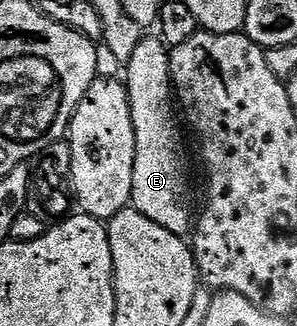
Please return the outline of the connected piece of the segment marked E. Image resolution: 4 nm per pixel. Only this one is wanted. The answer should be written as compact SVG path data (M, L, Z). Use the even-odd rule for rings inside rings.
M157 36L143 39L130 62L124 65L126 77L124 84L128 91L130 110L132 111L132 127L136 135L136 159L132 167L132 208L140 211L152 223L160 223L164 231L172 231L175 235L185 238L192 229L192 213L190 217L190 197L186 188L190 185L190 161L186 158L186 145L182 142L182 129L174 118L176 113L176 97L172 92L170 80L170 54L167 46Z

